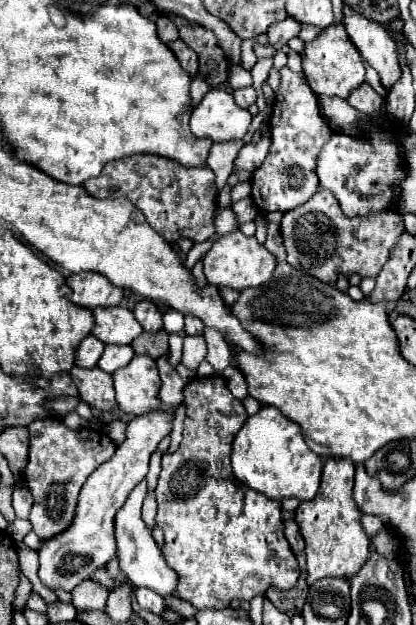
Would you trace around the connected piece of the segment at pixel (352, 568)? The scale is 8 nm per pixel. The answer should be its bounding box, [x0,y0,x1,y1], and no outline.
[295,457,369,585]

